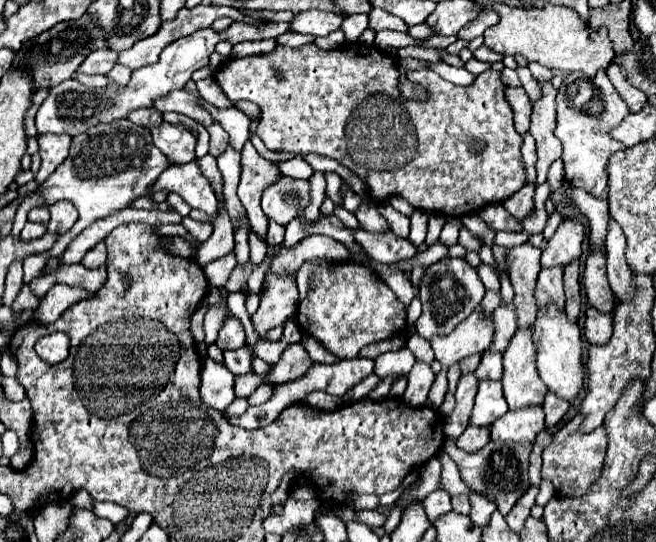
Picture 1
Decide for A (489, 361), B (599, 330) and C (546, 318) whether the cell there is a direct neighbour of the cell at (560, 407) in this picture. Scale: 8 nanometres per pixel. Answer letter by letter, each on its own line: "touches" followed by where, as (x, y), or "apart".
A: apart
B: apart
C: touches (559, 396)

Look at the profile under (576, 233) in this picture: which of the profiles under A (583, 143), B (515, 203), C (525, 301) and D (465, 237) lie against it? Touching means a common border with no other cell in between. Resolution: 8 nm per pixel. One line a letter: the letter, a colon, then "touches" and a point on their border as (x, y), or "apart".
A: apart
B: apart
C: touches (540, 257)
D: apart

